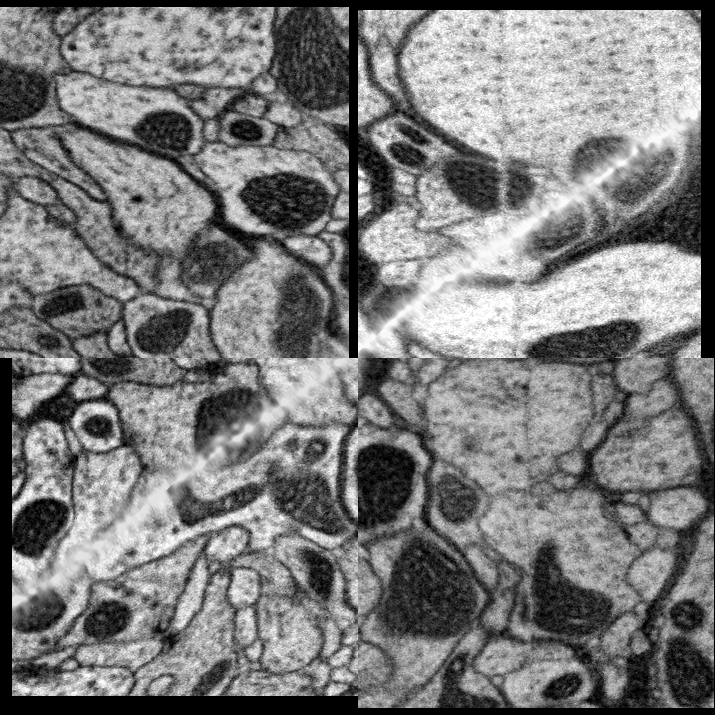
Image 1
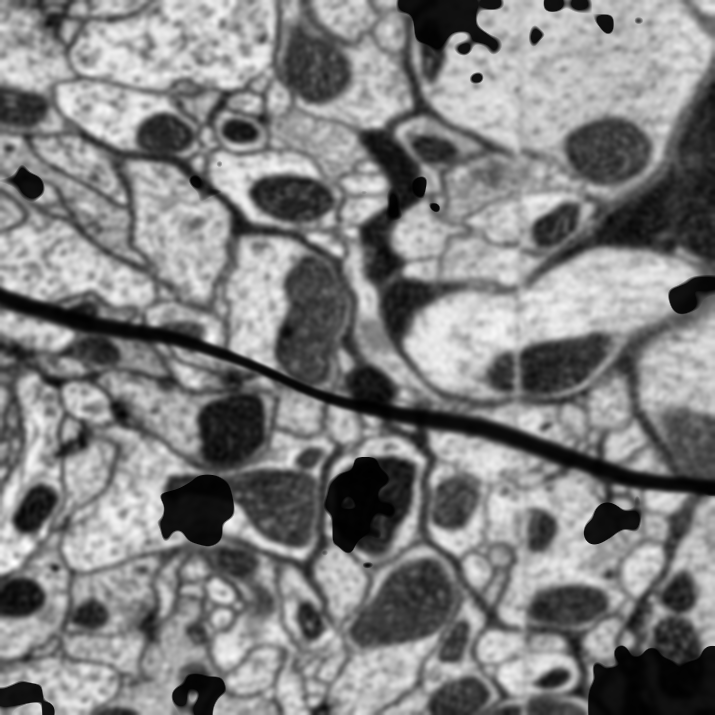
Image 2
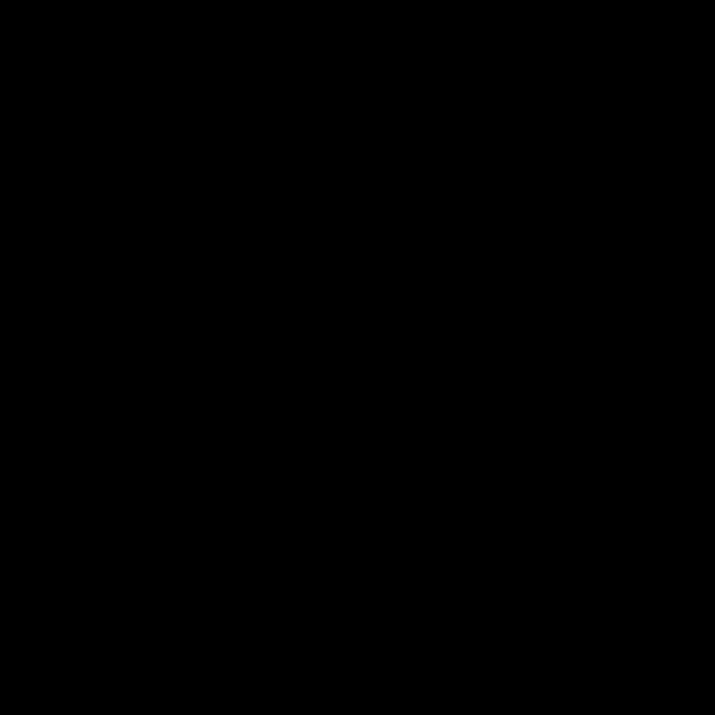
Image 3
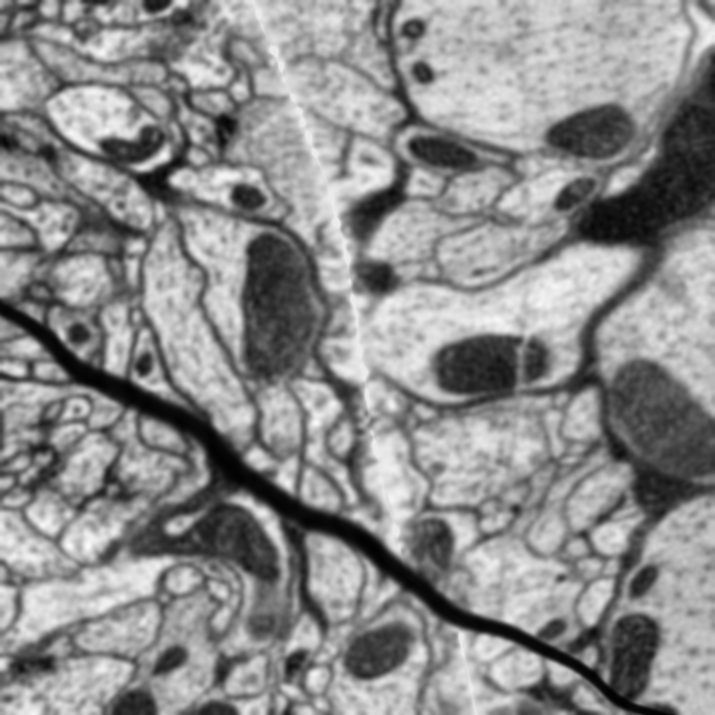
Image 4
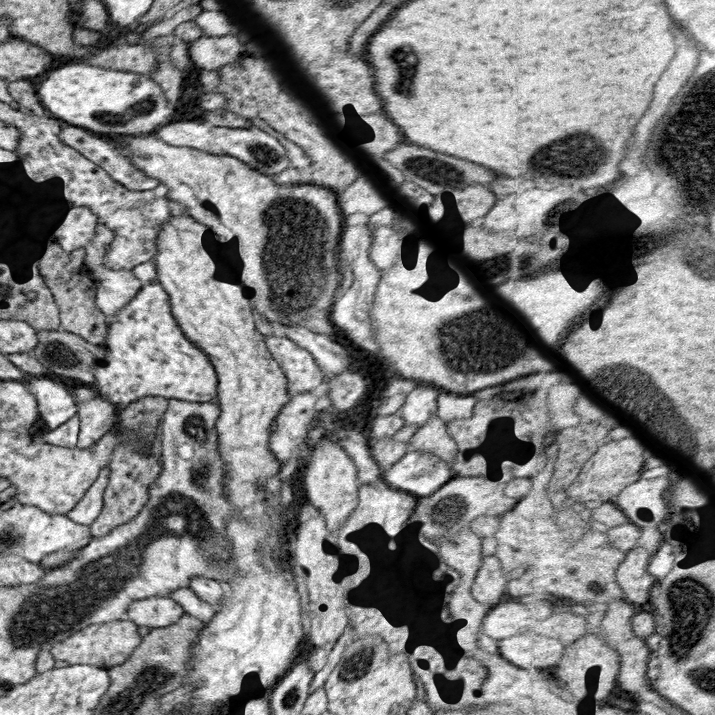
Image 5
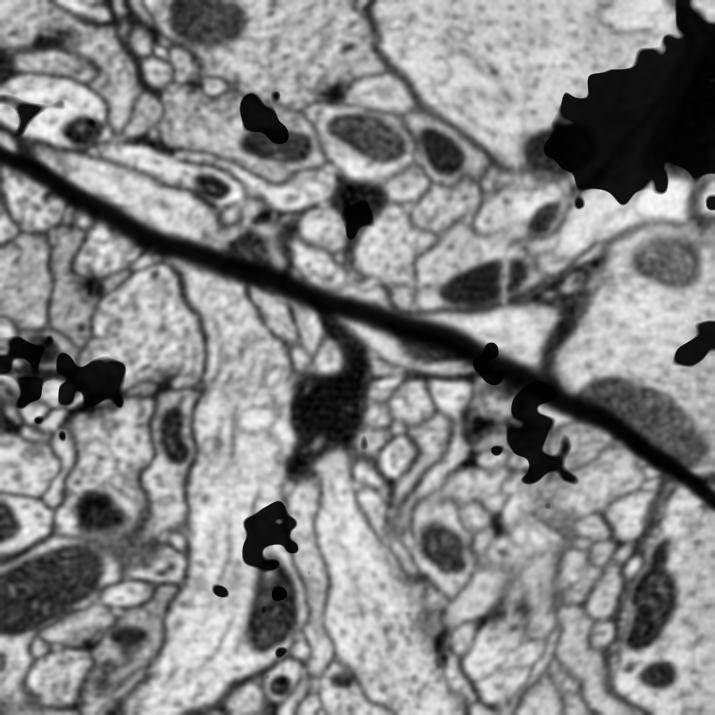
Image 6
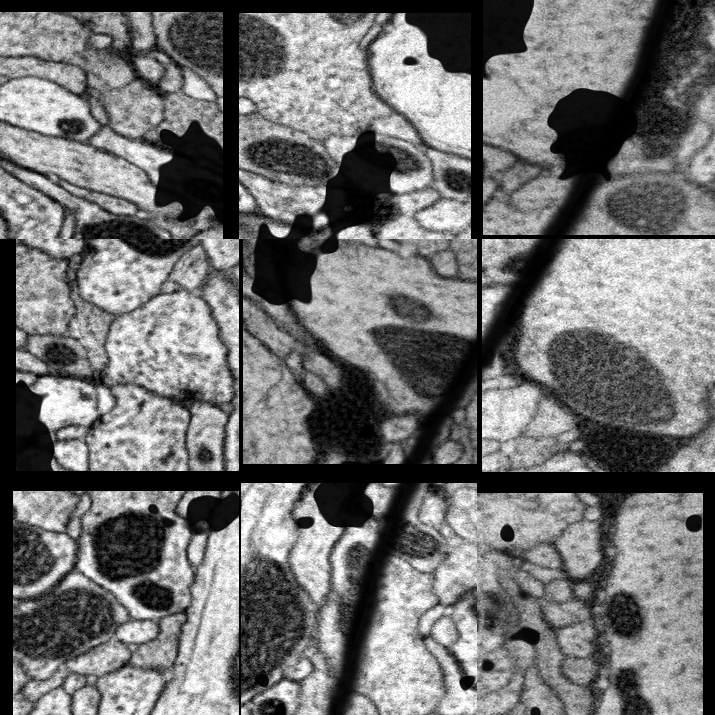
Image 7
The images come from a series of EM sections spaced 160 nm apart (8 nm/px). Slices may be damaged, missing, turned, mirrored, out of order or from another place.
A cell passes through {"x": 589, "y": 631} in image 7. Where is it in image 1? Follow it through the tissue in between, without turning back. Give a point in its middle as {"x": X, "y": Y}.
{"x": 651, "y": 576}

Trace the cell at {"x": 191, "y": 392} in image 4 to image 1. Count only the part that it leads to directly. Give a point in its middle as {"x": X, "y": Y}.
{"x": 154, "y": 205}

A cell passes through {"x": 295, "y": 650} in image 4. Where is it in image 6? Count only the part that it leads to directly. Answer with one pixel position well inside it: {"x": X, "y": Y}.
{"x": 276, "y": 684}

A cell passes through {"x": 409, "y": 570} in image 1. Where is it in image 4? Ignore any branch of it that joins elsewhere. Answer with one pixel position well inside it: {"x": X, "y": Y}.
{"x": 377, "y": 683}

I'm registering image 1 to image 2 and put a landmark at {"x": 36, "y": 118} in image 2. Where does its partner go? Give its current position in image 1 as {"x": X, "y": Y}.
{"x": 17, "y": 108}

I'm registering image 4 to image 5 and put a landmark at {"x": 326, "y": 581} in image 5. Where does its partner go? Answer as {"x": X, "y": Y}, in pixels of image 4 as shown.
{"x": 327, "y": 567}

